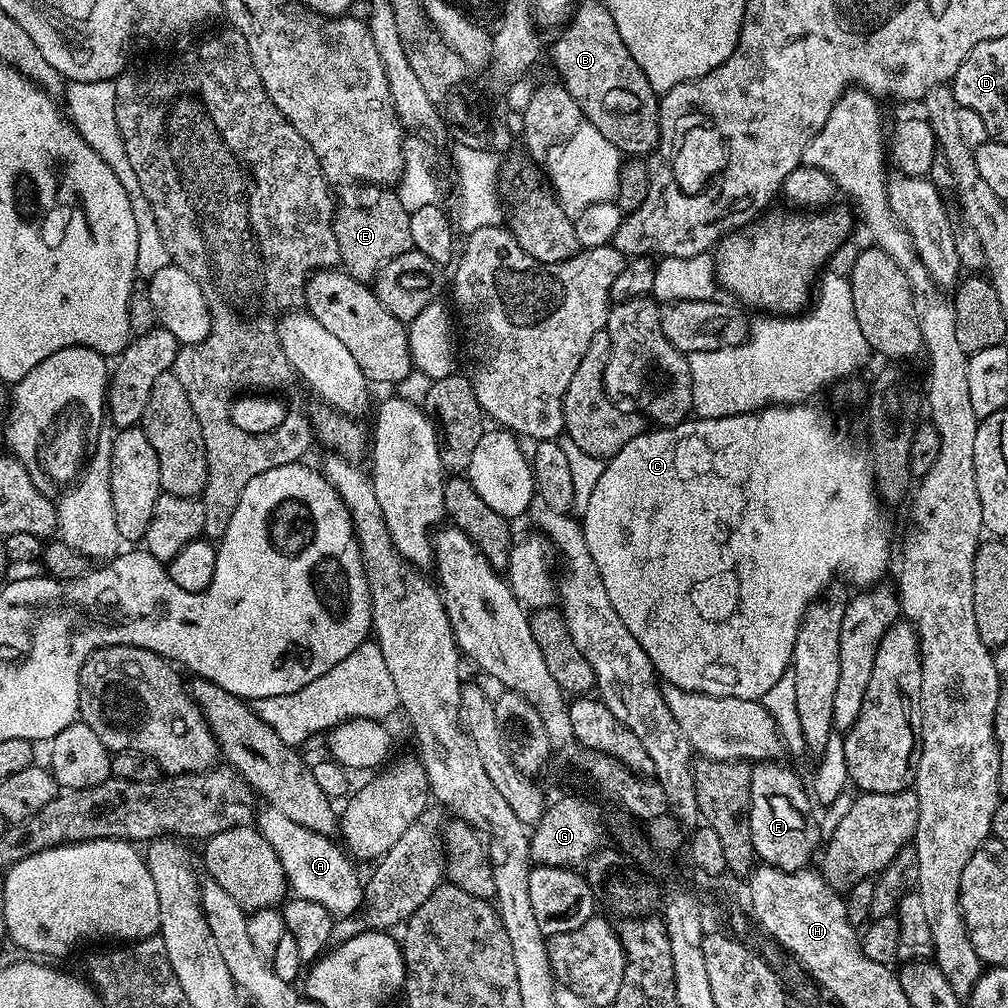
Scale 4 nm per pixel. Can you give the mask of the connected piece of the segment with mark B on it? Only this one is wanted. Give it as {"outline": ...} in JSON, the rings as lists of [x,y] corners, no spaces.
{"outline":[[[598,2],[594,6],[587,6],[580,11],[576,18],[575,24],[568,24],[559,35],[556,36],[559,43],[556,45],[556,61],[551,64],[554,72],[557,72],[559,81],[563,84],[564,89],[570,94],[570,98],[574,98],[574,102],[578,102],[581,117],[587,123],[593,124],[598,130],[602,130],[602,134],[606,138],[610,138],[610,142],[614,142],[616,149],[628,158],[644,158],[656,151],[660,144],[660,102],[658,93],[652,89],[650,82],[646,78],[646,74],[642,74],[642,66],[638,66],[638,62],[634,62],[634,58],[630,54],[630,50],[626,50],[626,42],[622,42],[622,36],[618,34],[618,26],[614,26],[614,18],[610,14],[607,3]]]}

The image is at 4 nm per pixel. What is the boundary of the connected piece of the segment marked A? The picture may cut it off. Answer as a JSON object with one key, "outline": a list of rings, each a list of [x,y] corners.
{"outline":[[[265,807],[263,811],[258,816],[258,831],[270,846],[274,846],[291,891],[310,902],[318,902],[318,906],[326,906],[326,910],[336,918],[359,913],[365,901],[365,885],[347,851],[333,837],[306,830],[306,826],[298,826],[298,822],[286,818],[286,814],[278,810]]]}

